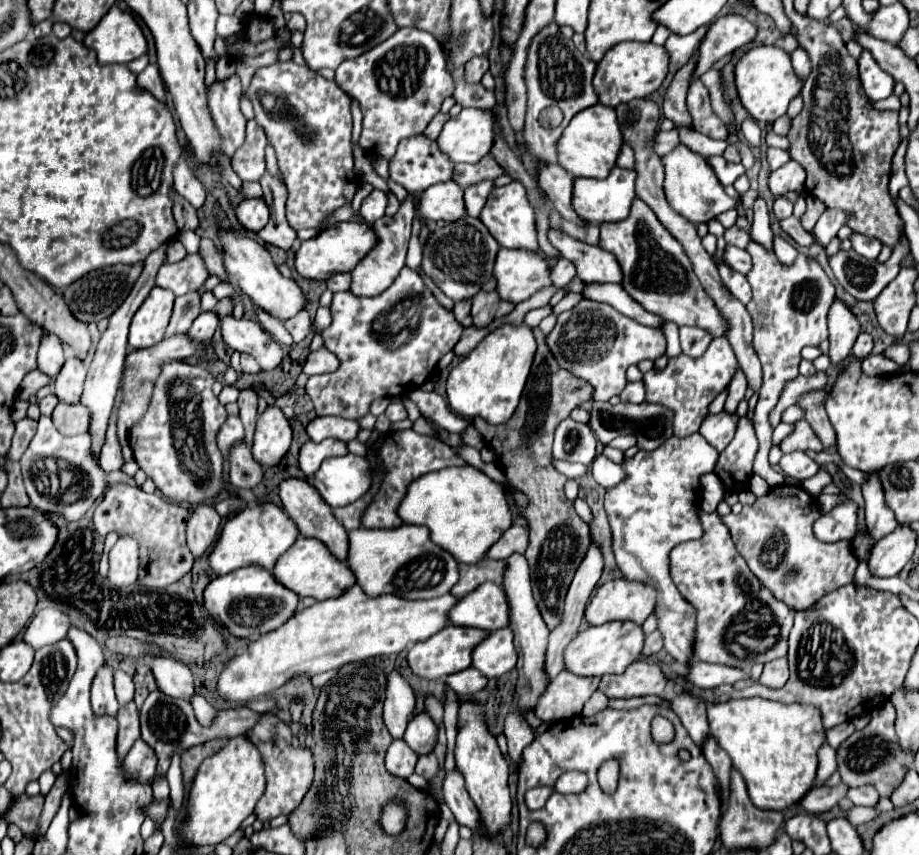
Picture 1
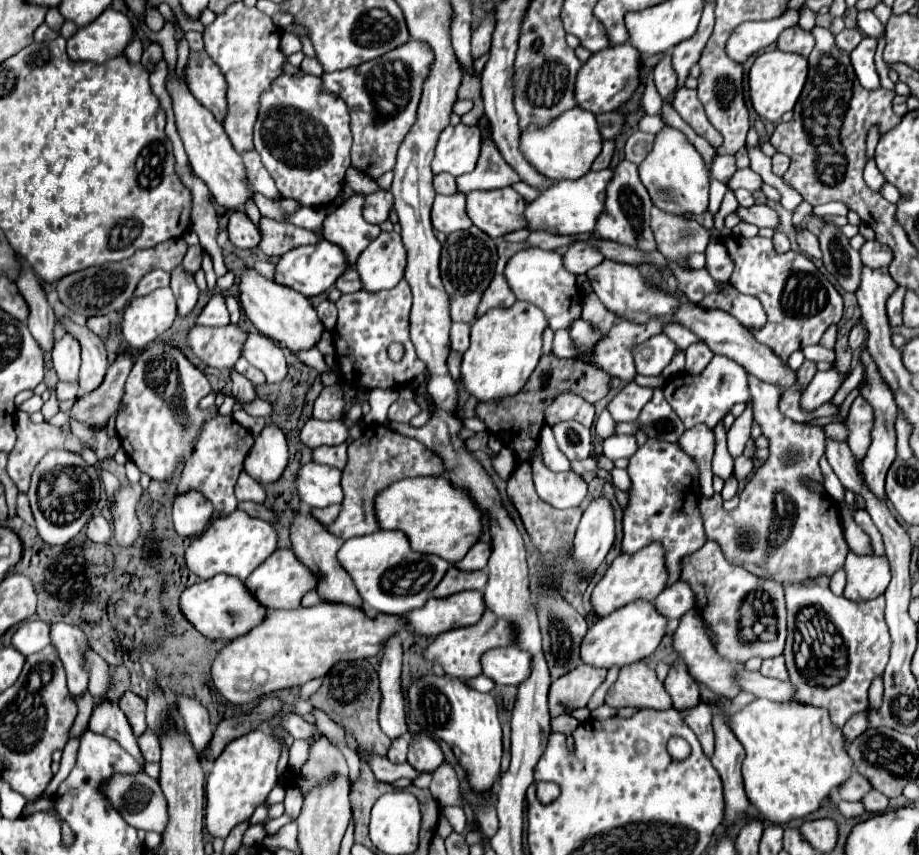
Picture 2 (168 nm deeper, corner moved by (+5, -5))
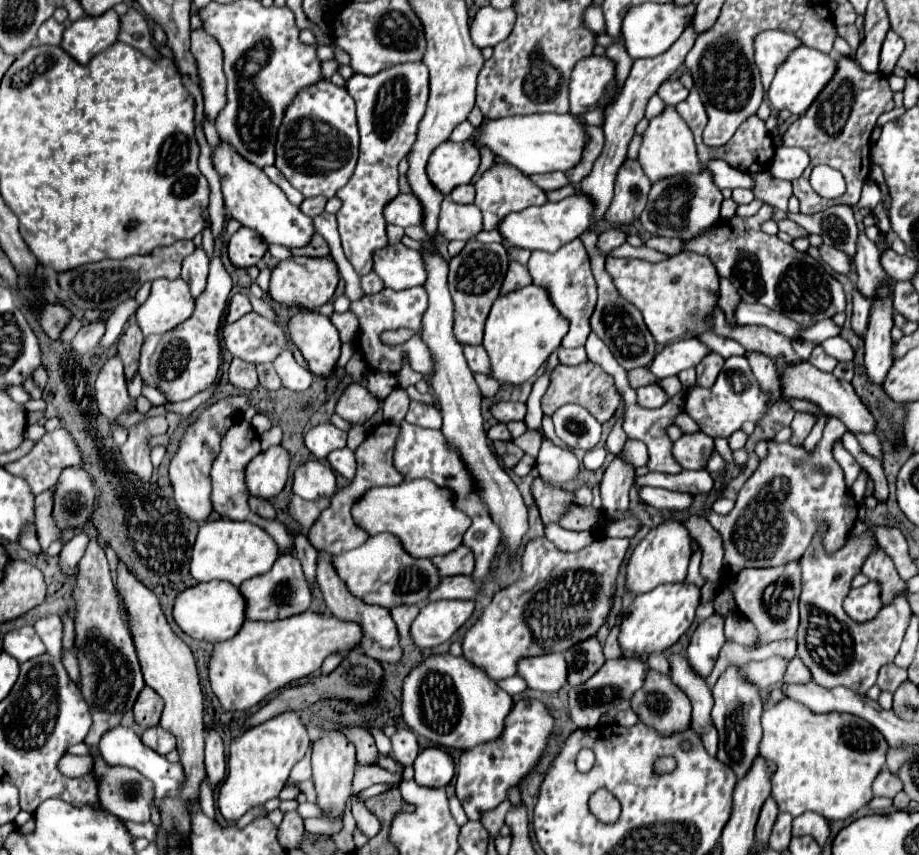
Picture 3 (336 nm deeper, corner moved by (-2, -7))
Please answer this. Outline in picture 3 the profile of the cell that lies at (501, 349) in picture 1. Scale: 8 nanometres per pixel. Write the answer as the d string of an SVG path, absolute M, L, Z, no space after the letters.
M534 284L498 296L484 328L482 346L490 358L490 376L500 384L522 384L538 372L546 358L560 346L564 334L568 332L568 322L552 308L548 294Z

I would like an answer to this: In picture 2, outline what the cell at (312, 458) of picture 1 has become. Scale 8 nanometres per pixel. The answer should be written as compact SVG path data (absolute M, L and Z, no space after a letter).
M347 444L321 446L321 448L313 450L313 462L329 464L329 466L335 466L335 468L343 470L345 464L347 464Z

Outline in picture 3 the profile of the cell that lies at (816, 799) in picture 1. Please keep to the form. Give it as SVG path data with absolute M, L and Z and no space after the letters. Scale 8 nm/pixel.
M882 770L882 772L876 776L874 784L872 784L874 796L888 796L888 798L892 798L892 796L894 796L896 792L900 792L900 790L902 790L900 780L896 780L896 776L892 776L888 770Z

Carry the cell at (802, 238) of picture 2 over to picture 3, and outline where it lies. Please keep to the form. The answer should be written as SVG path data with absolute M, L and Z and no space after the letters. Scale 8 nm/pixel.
M826 244L818 246L818 252L820 252L822 260L824 260L834 272L846 274L846 276L852 272L852 260L848 260L848 256L844 256L844 252L840 252L840 250L832 248L832 246L826 246Z

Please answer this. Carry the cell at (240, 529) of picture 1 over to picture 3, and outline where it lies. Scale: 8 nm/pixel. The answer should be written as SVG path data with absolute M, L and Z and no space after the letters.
M212 520L200 526L196 544L192 548L190 574L198 582L226 580L234 586L240 586L244 580L260 576L272 568L278 558L278 546L274 538L252 522L234 522L234 520Z

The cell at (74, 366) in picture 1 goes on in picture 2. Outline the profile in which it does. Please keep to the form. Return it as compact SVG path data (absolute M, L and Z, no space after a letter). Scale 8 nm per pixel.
M65 334L61 340L55 340L53 346L53 368L57 370L59 380L77 380L81 364L81 346L73 334Z

